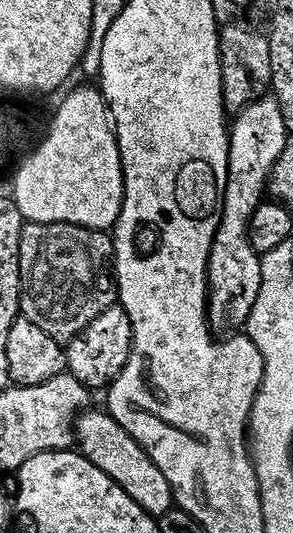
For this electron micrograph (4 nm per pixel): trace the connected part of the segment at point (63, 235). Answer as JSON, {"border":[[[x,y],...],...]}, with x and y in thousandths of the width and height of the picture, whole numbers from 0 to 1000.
{"border":[[[96,418],[68,454],[68,527],[78,552],[109,567],[106,582],[208,638],[239,640],[280,625],[362,580],[399,574],[396,475],[386,443],[365,433],[324,433],[249,418]]]}

